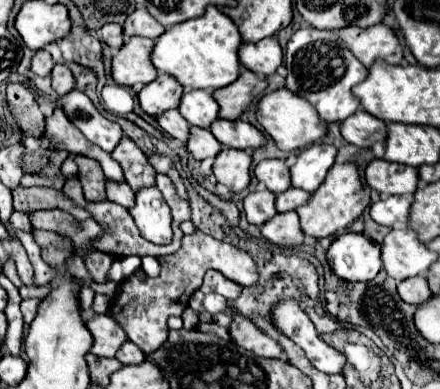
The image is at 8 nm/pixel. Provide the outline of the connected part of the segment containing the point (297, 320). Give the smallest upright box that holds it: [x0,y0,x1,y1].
[271,297,345,373]

